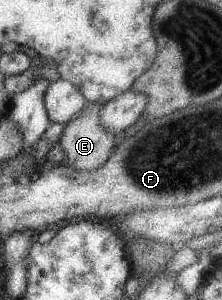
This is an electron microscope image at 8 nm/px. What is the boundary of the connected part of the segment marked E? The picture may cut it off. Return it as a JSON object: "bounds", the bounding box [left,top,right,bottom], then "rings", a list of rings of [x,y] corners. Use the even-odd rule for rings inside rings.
{"bounds":[58,102,115,171],"rings":[[[86,102],[79,115],[68,121],[58,140],[62,152],[64,152],[63,163],[72,166],[76,170],[91,171],[98,168],[115,148],[114,135],[108,134],[100,126],[100,108],[102,104],[96,102]]]}

